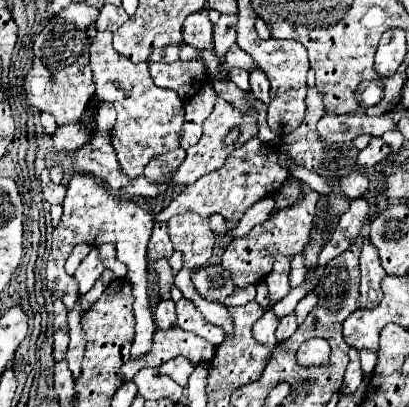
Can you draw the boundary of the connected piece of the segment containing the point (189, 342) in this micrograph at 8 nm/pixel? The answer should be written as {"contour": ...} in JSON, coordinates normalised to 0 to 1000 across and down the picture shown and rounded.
{"contour":[[[421,803],[406,813],[386,808],[377,818],[367,867],[352,872],[347,882],[318,882],[298,902],[298,926],[303,936],[323,936],[323,921],[333,921],[333,912],[342,912],[347,902],[386,902],[435,872],[450,872],[474,897],[504,897],[518,887],[523,867],[528,867],[523,848],[513,848],[484,823],[445,813],[440,803]]]}

